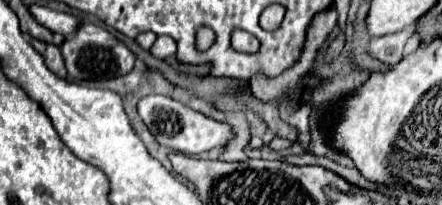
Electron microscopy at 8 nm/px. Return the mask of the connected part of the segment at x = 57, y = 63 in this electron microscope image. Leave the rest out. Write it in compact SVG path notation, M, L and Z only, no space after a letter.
M32 38L30 44L44 56L46 66L48 66L58 78L66 78L66 68L64 68L64 60L62 60L60 48L54 48L52 44L46 44L46 42L36 40L36 38Z

